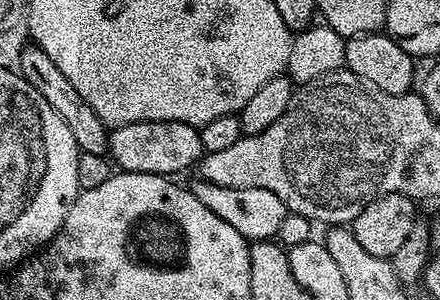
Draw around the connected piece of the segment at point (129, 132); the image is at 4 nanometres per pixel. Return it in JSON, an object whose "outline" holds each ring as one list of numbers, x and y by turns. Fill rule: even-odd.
{"outline":[[138,122,114,127,107,136,107,154,110,161,120,171,128,174,162,174,164,176,179,176,182,170,187,170,202,159,205,151,201,144,199,127,181,124,180,122]]}

